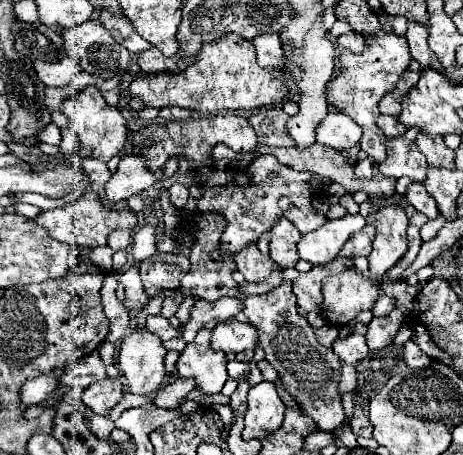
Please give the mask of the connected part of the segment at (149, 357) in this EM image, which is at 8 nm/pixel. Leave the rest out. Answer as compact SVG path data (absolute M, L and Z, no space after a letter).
M138 325L134 333L124 337L118 355L118 367L126 377L130 393L146 395L166 383L164 355L166 349L160 337L150 333L146 325Z

